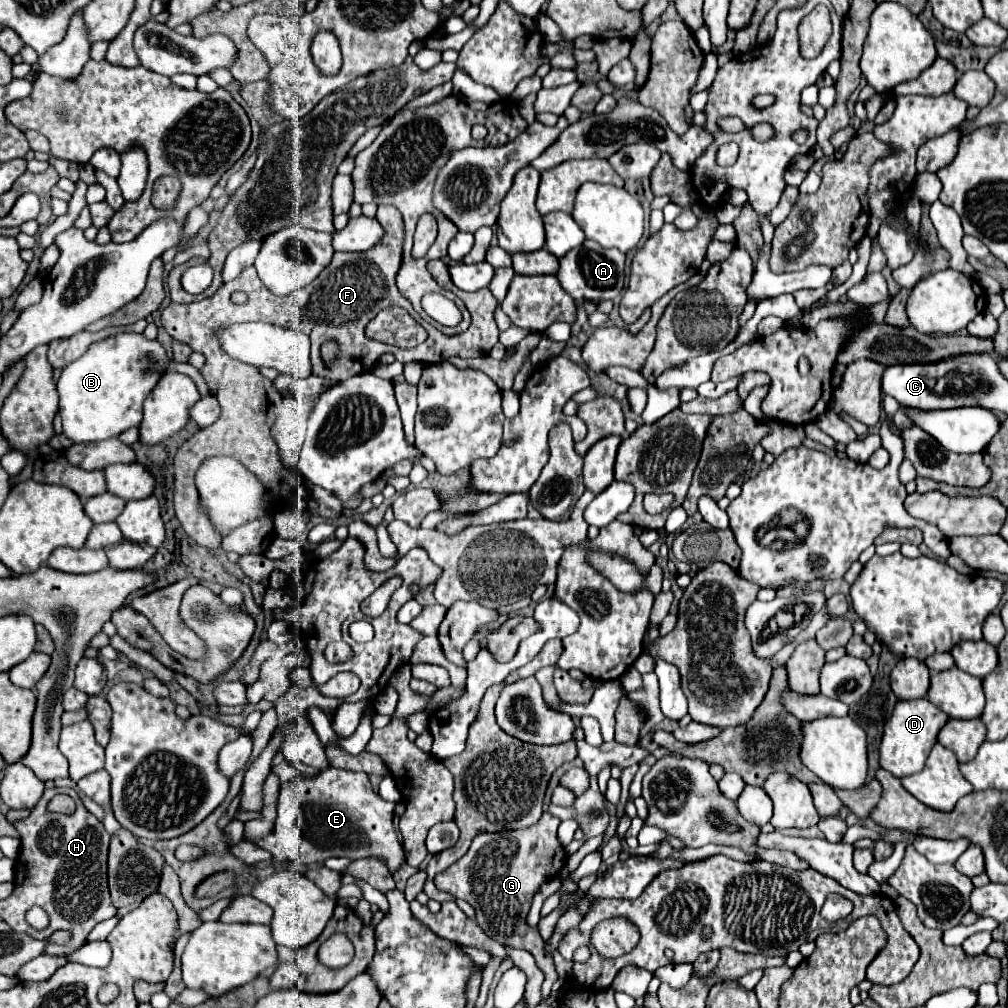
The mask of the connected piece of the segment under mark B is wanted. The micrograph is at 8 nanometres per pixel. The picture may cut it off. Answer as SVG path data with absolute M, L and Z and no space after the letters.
M116 333L92 343L80 359L62 371L56 383L64 435L74 443L90 443L118 437L122 431L138 427L142 403L160 377L170 371L170 363L164 345L158 339L146 339L142 333Z

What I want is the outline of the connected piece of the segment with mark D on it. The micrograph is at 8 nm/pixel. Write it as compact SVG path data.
M928 699L898 701L898 707L894 707L890 723L886 723L884 727L880 743L880 767L898 779L922 771L932 747L938 743L940 729L946 725L948 719L950 717L944 711L938 711L938 707L934 707Z

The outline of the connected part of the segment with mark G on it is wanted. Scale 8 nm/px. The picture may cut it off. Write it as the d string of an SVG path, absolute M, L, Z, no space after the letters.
M542 813L540 821L532 827L518 831L498 831L478 835L464 857L434 877L434 885L440 891L468 901L476 909L476 923L500 945L526 949L536 957L540 971L544 973L542 997L550 999L550 989L558 981L552 957L544 953L544 941L540 933L526 925L526 915L532 905L532 897L538 887L558 875L566 863L562 845L556 839L560 819L550 813Z

